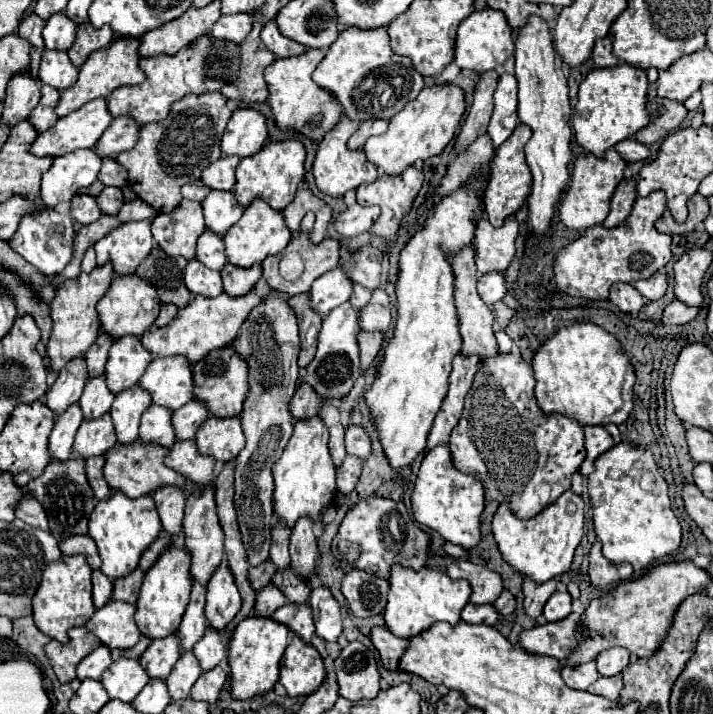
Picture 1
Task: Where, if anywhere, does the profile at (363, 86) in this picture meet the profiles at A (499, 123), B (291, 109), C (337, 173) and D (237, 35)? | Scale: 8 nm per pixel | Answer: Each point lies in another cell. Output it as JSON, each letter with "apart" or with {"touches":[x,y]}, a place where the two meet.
{"A":"apart","B":{"touches":[325,88]},"C":{"touches":[350,118]},"D":"apart"}

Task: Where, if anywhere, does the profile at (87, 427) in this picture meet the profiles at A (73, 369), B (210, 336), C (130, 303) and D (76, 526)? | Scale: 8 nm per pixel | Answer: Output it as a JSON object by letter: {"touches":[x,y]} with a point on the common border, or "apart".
{"A":"apart","B":"apart","C":"apart","D":{"touches":[86,458]}}

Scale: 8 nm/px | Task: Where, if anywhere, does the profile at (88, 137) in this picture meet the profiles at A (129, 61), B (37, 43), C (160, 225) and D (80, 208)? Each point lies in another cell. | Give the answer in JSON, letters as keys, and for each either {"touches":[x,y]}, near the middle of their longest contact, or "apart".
{"A":{"touches":[82,106]},"B":"apart","C":"apart","D":"apart"}

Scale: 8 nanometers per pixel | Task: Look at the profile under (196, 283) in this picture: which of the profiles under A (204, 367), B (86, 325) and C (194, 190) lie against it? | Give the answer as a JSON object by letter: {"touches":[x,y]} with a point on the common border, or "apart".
{"A":"apart","B":"apart","C":"apart"}

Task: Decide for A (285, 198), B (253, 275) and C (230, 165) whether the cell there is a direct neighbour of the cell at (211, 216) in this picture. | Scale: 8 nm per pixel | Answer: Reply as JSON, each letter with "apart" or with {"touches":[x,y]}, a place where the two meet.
{"A":{"touches":[237,200]},"B":"apart","C":{"touches":[221,190]}}

